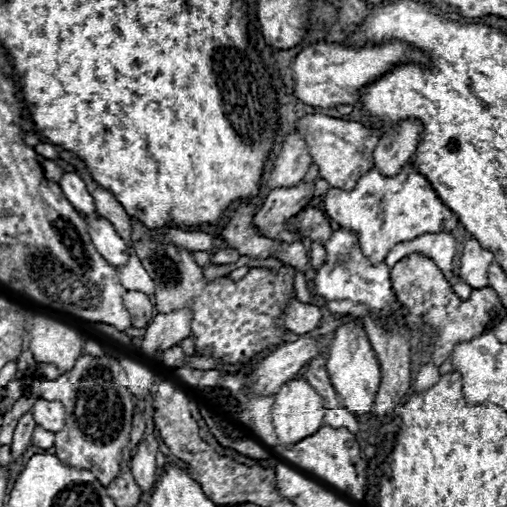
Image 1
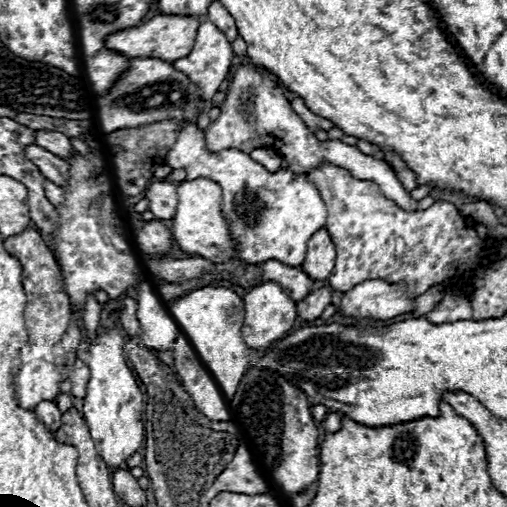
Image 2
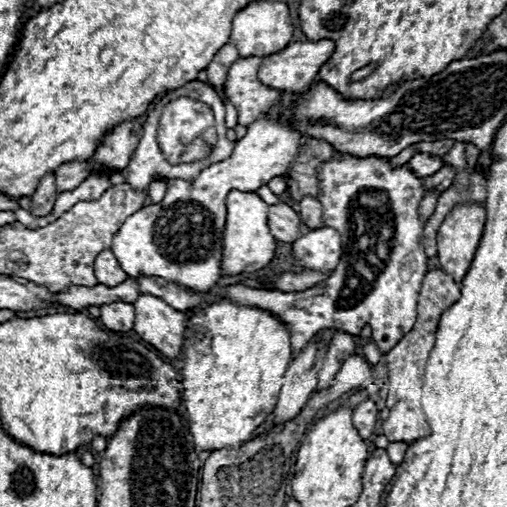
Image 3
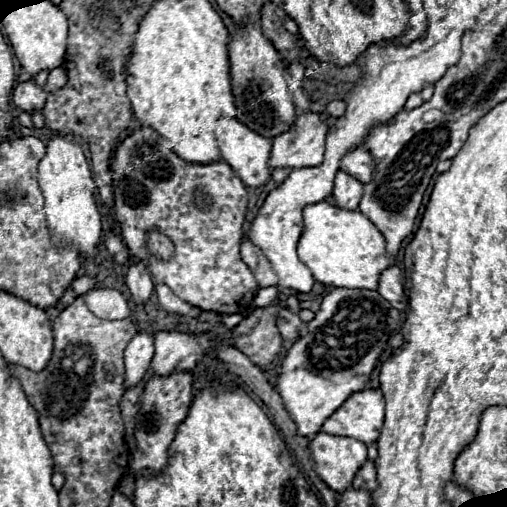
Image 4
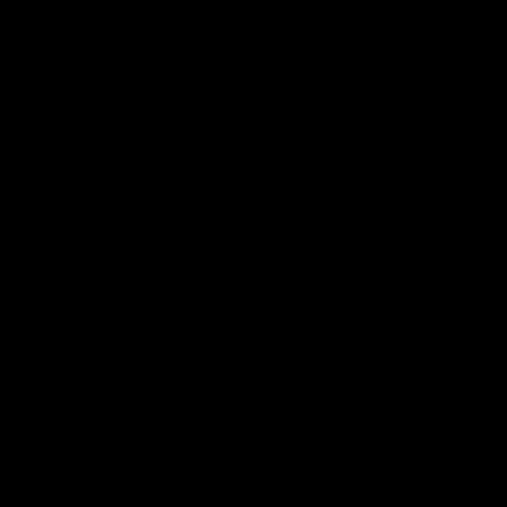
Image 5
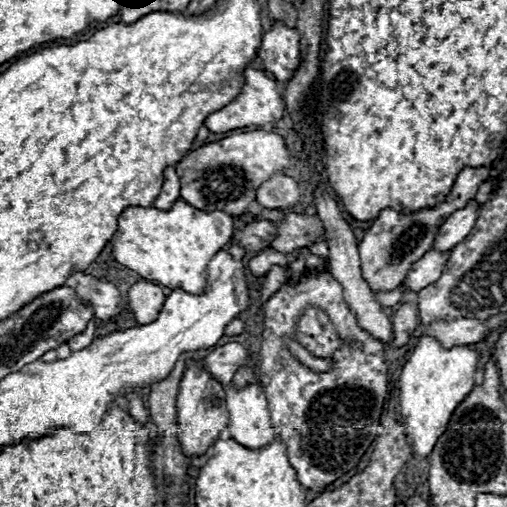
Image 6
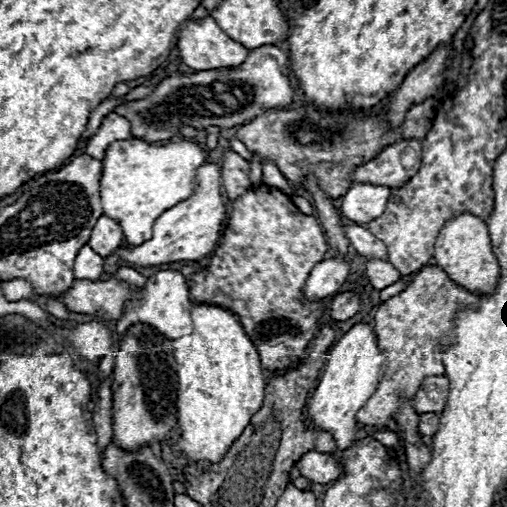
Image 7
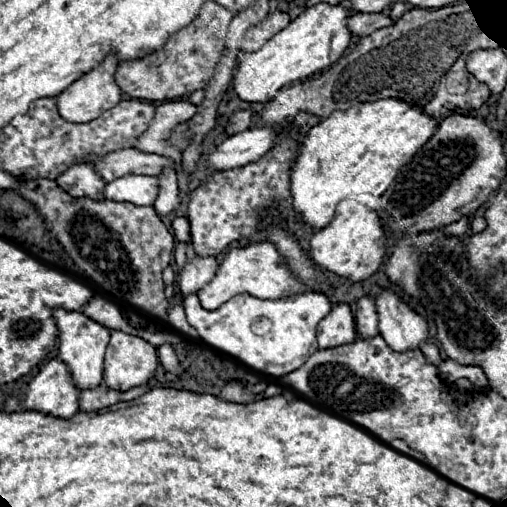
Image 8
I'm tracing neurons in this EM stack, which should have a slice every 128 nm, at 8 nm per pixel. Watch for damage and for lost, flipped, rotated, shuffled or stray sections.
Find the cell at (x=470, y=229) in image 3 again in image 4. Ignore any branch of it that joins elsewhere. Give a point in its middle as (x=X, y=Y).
(x=23, y=333)

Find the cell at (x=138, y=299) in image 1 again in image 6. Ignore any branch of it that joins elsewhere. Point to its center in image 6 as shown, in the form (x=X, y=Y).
(x=407, y=319)

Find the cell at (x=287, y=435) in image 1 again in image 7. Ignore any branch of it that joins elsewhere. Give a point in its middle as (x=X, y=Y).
(x=165, y=304)

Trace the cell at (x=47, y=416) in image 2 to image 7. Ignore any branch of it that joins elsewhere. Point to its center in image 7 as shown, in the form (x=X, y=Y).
(x=430, y=419)

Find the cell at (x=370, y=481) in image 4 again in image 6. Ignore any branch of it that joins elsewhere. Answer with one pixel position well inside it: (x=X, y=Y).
(x=286, y=12)

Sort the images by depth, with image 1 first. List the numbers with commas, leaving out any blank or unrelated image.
1, 6, 4, 7, 8, 2, 3

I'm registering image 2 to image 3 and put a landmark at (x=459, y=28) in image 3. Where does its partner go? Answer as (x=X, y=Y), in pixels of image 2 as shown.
(x=2, y=10)

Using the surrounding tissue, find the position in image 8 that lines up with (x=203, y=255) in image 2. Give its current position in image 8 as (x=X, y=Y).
(x=256, y=242)

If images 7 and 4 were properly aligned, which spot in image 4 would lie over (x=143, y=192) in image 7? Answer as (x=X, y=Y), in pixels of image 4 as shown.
(x=329, y=245)

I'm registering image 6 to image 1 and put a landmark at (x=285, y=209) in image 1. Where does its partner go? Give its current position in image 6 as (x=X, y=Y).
(x=268, y=223)

